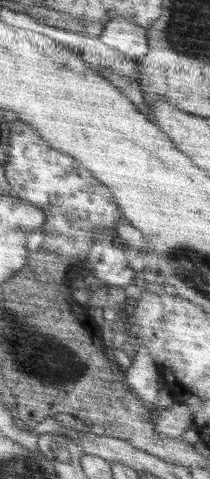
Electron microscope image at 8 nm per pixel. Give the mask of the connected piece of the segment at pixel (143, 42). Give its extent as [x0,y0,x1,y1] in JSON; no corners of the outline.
[99,17,149,60]

